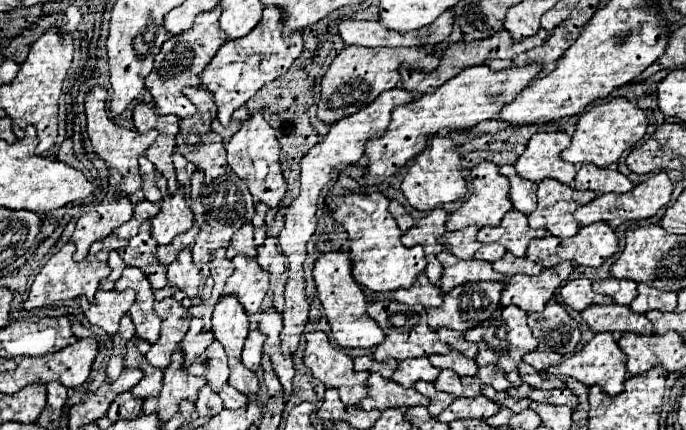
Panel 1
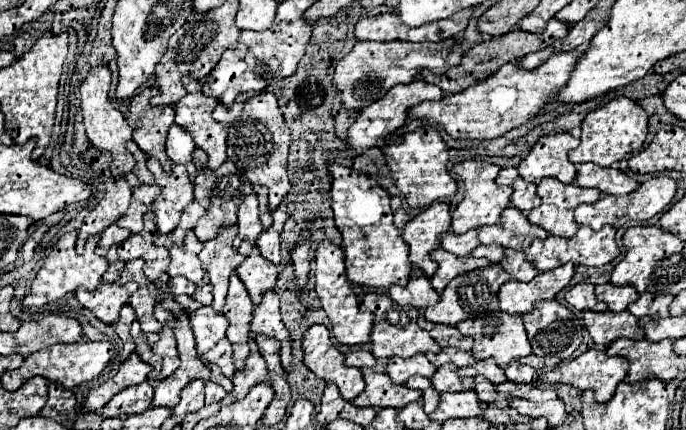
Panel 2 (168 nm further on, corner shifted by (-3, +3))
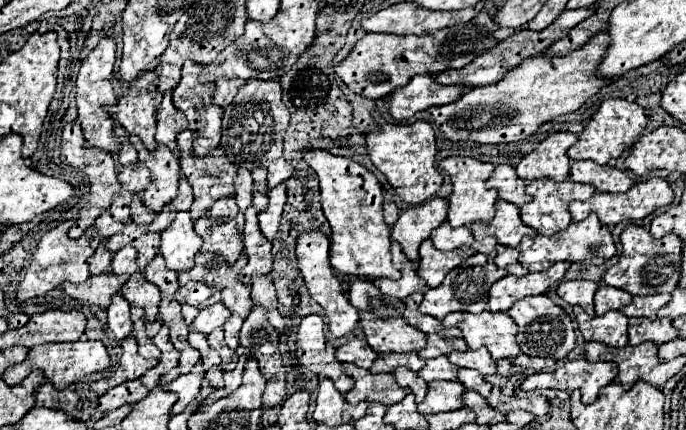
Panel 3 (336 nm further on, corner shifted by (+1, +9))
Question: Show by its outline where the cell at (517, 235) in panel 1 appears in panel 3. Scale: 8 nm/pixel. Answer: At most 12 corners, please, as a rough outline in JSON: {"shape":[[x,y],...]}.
{"shape":[[507,201],[495,203],[495,217],[471,223],[475,239],[487,235],[501,245],[517,247],[537,231],[527,227],[519,209]]}

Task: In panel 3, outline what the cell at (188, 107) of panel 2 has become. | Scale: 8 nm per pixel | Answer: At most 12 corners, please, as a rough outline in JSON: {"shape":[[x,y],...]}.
{"shape":[[185,61],[173,105],[193,131],[193,151],[219,147],[221,107],[201,65]]}

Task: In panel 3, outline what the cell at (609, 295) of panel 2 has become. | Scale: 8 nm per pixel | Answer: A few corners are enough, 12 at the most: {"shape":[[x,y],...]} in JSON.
{"shape":[[599,285],[595,313],[629,305],[627,291]]}

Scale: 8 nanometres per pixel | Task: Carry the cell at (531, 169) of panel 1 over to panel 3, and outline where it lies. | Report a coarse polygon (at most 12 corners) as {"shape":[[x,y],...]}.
{"shape":[[551,133],[517,165],[521,179],[569,177],[573,133]]}

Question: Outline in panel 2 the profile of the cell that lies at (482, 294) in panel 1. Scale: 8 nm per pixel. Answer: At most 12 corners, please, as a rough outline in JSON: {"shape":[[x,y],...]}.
{"shape":[[499,265],[455,277],[425,309],[431,323],[457,325],[499,309],[511,275]]}

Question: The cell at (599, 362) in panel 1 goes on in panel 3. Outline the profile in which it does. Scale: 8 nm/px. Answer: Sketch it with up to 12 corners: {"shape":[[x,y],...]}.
{"shape":[[587,359],[559,363],[529,375],[521,391],[581,391],[593,403],[599,389],[617,379],[615,363]]}

